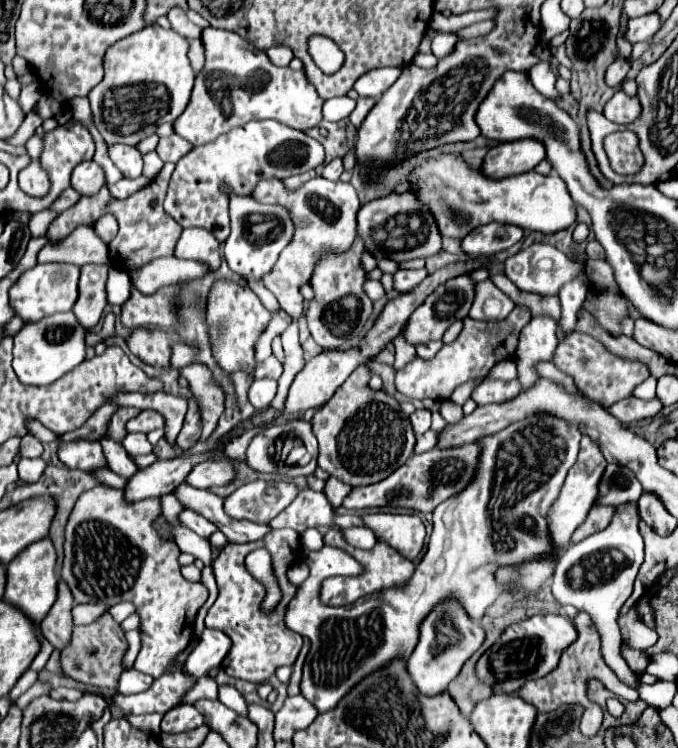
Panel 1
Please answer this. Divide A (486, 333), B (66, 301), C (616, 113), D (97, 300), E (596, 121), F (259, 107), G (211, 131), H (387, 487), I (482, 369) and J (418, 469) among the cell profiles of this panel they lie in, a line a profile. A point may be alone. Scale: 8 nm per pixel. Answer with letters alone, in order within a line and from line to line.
A I
B
C
D
E
F G
H J

